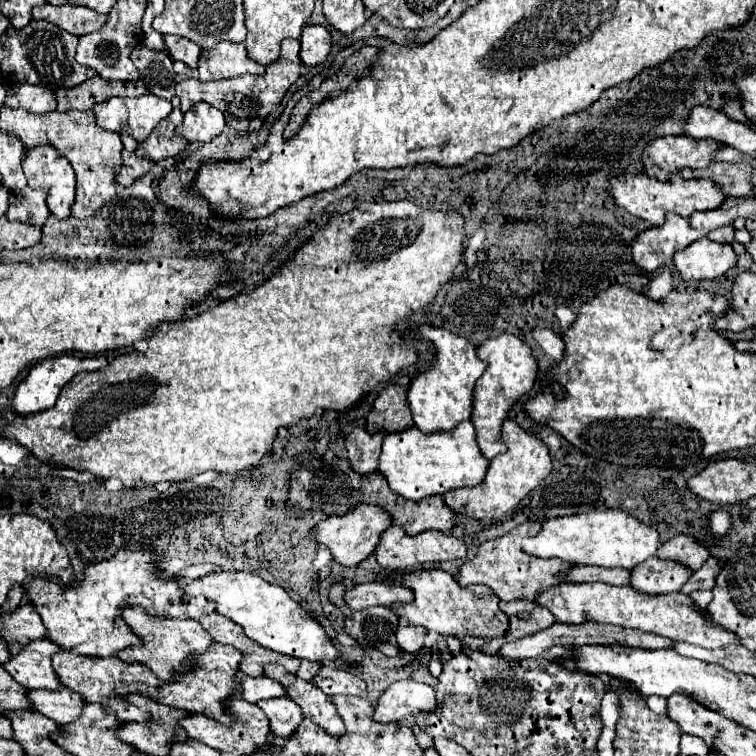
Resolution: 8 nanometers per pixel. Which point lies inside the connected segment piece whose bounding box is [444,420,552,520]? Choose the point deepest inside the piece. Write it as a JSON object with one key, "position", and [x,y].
{"position":[526,462]}

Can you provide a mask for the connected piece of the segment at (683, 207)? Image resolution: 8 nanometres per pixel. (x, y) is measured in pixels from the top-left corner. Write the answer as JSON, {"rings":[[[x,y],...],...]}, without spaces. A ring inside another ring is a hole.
{"rings":[[[618,174],[618,176],[610,178],[608,194],[612,196],[616,206],[624,208],[626,212],[642,218],[644,222],[648,222],[652,226],[664,224],[664,216],[668,212],[676,212],[680,216],[692,216],[694,212],[714,210],[726,198],[724,194],[720,194],[720,190],[716,190],[716,186],[712,186],[712,182],[684,180],[684,178],[680,178],[680,174],[672,174],[670,180],[666,180],[666,182],[660,182],[646,174]]]}

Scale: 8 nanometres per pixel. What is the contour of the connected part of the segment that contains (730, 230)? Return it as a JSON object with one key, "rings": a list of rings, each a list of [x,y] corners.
{"rings":[[[730,224],[720,226],[718,230],[712,230],[708,234],[708,238],[714,242],[732,242],[734,240],[734,226],[730,226]]]}

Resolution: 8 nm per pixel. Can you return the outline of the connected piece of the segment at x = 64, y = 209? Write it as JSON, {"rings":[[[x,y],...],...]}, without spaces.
{"rings":[[[44,144],[44,146],[34,146],[24,152],[22,170],[26,174],[28,186],[44,186],[48,190],[48,196],[46,196],[48,210],[56,218],[68,218],[70,206],[74,204],[74,196],[76,196],[76,178],[74,178],[74,170],[72,170],[70,162],[56,148]]]}

